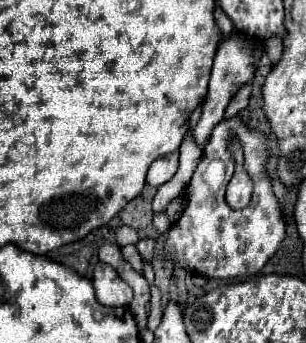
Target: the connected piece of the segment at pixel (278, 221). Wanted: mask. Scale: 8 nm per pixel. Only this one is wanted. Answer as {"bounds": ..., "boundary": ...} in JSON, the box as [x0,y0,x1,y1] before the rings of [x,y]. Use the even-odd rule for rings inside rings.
{"bounds":[166,116,284,280],"boundary":[[[238,116],[216,124],[208,144],[204,146],[202,160],[188,184],[186,208],[180,220],[174,222],[166,240],[166,258],[180,262],[186,270],[204,278],[218,280],[246,280],[256,276],[268,258],[276,252],[284,240],[284,218],[278,202],[272,194],[272,180],[264,172],[268,158],[268,140],[260,132],[250,132]],[[236,138],[244,152],[244,168],[254,182],[250,204],[242,210],[234,210],[226,202],[226,186],[234,174],[234,156],[230,152],[230,140]]]}

